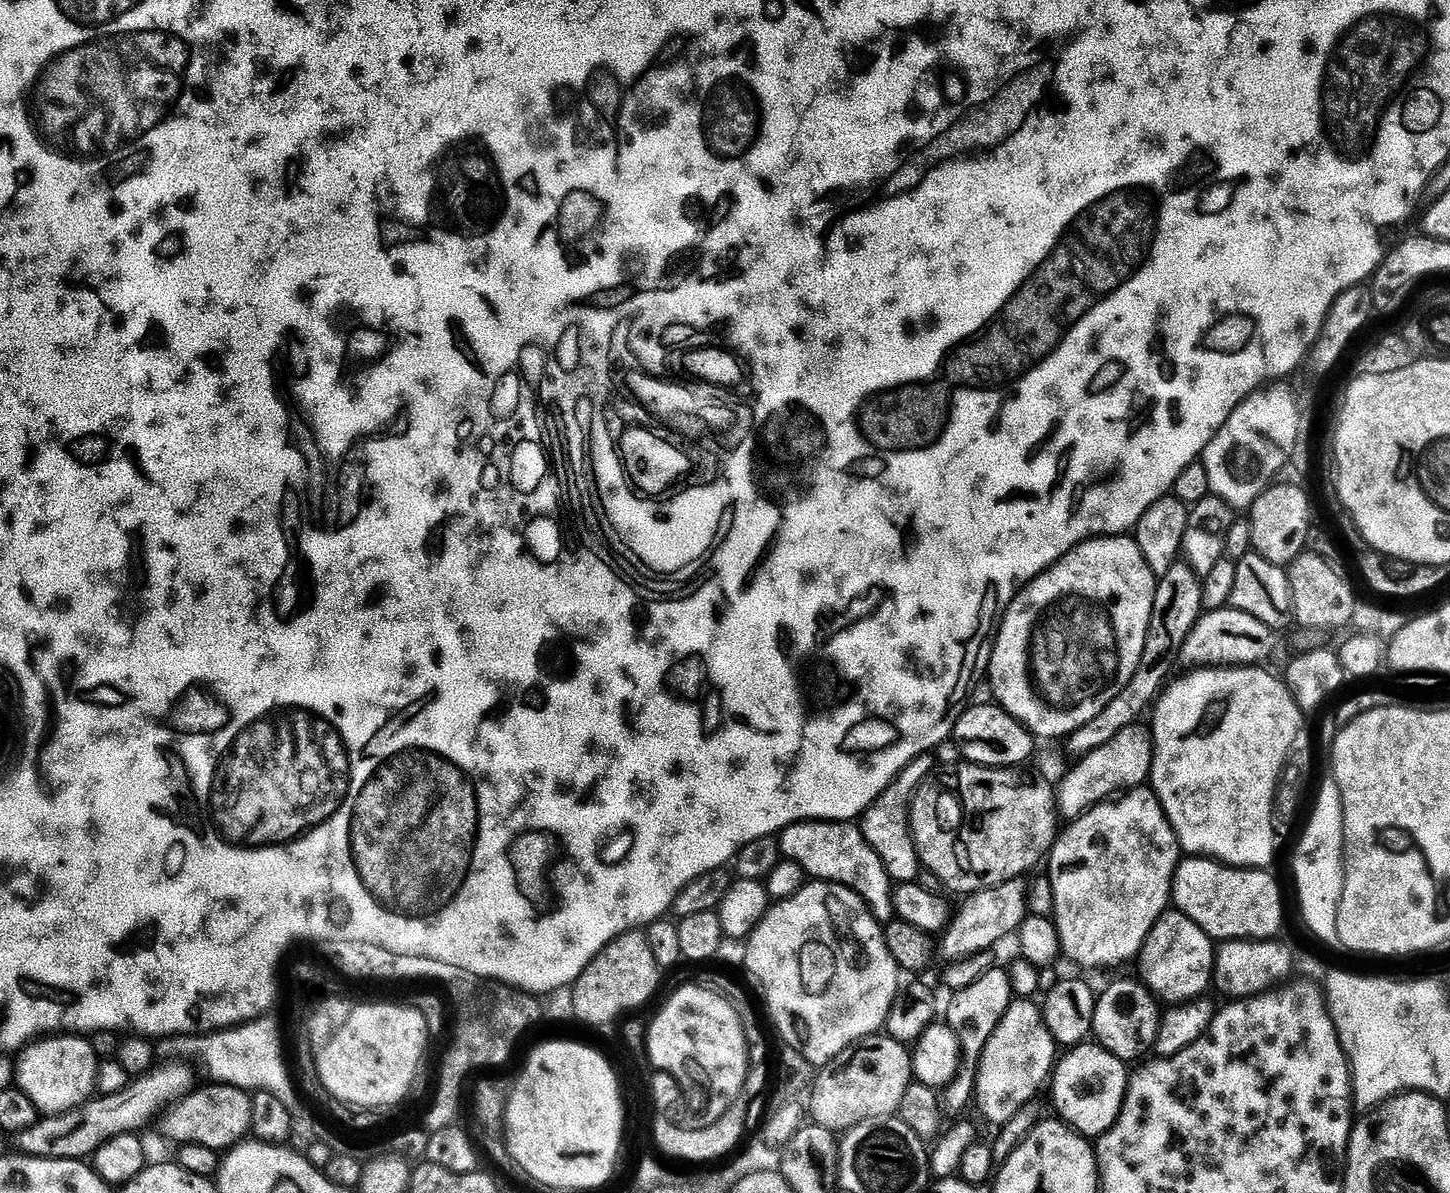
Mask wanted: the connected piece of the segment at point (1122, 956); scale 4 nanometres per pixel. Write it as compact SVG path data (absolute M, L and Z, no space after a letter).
M1151 787L1133 788L1119 798L1097 804L1067 827L1057 835L1046 860L1046 879L1052 883L1052 906L1063 955L1084 968L1116 968L1127 960L1135 961L1154 924L1170 908L1172 879L1182 859L1180 841L1160 799Z

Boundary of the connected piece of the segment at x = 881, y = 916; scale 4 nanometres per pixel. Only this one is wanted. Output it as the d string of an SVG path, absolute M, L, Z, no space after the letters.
M805 820L802 824L791 824L778 836L783 859L798 862L805 877L816 882L841 884L863 898L874 919L881 925L892 923L896 916L896 906L892 893L894 881L888 876L882 858L866 842L863 832L852 822L834 820Z

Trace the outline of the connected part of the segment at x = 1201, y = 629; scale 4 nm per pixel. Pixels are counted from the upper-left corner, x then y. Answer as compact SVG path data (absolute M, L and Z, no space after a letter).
M1231 606L1213 612L1204 612L1194 630L1180 647L1181 665L1188 670L1256 666L1272 652L1276 640L1273 629L1267 628L1258 618Z

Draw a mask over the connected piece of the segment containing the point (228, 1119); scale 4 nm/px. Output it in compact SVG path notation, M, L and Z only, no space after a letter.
M208 1082L205 1088L204 1085L197 1087L186 1099L167 1109L159 1121L160 1128L166 1137L178 1140L182 1146L200 1144L203 1148L213 1150L231 1150L237 1144L247 1141L253 1131L252 1101L253 1097L242 1089Z

